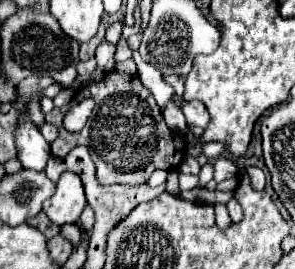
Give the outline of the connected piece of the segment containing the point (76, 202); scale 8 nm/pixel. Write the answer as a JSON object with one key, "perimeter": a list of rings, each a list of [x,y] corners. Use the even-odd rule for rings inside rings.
{"perimeter":[[[64,173],[56,183],[56,193],[44,201],[44,213],[56,225],[76,223],[84,207],[84,185],[76,173]]]}

